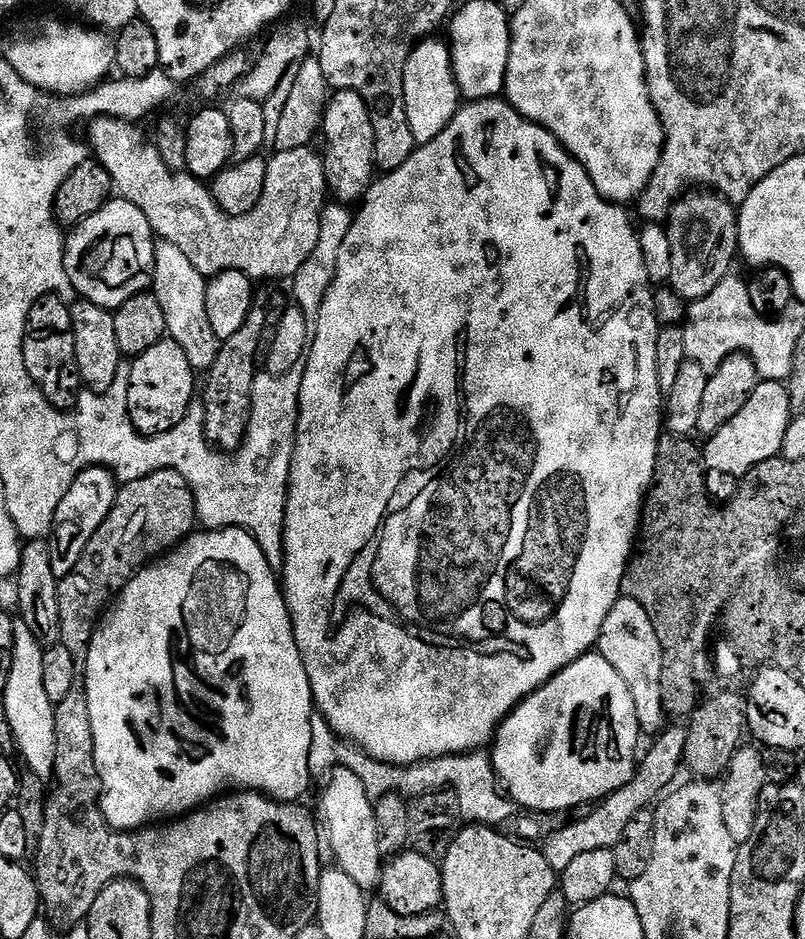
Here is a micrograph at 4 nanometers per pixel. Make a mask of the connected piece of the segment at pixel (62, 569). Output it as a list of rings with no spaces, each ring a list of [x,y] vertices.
[[[103,466],[83,468],[78,478],[74,478],[70,490],[66,490],[66,498],[58,502],[52,530],[47,537],[50,546],[50,566],[54,566],[54,574],[57,578],[70,574],[70,570],[78,566],[78,558],[82,558],[82,550],[86,550],[90,538],[94,538],[98,526],[106,522],[106,514],[110,514],[114,506],[117,491],[118,476],[110,468]]]

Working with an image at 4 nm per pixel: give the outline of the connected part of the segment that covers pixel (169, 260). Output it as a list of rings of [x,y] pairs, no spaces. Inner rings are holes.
[[[160,240],[154,250],[154,274],[152,275],[152,295],[158,298],[158,306],[162,306],[162,314],[166,314],[167,335],[171,340],[182,346],[187,361],[197,373],[207,373],[218,354],[221,341],[215,336],[210,317],[207,314],[207,288],[209,281],[170,242]]]

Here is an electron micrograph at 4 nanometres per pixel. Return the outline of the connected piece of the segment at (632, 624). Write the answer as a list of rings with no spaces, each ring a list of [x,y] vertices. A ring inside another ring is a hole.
[[[621,598],[616,601],[610,614],[606,614],[606,622],[602,622],[598,641],[598,655],[606,658],[606,662],[618,670],[622,682],[626,682],[626,690],[630,690],[630,698],[634,698],[634,714],[638,714],[641,733],[659,734],[665,731],[666,713],[662,706],[664,651],[650,622],[650,614],[646,614],[638,602]]]

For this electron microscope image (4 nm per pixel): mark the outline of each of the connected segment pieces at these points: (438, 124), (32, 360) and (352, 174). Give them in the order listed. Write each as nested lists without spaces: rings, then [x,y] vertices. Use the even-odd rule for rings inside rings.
[[[429,38],[420,41],[415,48],[408,53],[408,61],[404,67],[404,97],[406,98],[406,119],[410,122],[410,131],[414,134],[417,145],[430,142],[450,126],[450,122],[462,107],[462,97],[452,69],[452,49],[447,43],[444,44],[440,38]]]
[[[55,293],[38,298],[28,315],[24,327],[24,363],[22,365],[30,378],[42,390],[42,394],[61,410],[76,407],[82,385],[78,374],[78,362],[74,354],[74,330],[72,329],[71,307]]]
[[[333,91],[327,102],[327,108],[324,109],[322,138],[323,136],[322,159],[331,195],[340,202],[363,201],[365,192],[374,183],[372,172],[374,173],[376,163],[374,126],[370,126],[366,102],[362,102],[362,98],[353,92]]]

